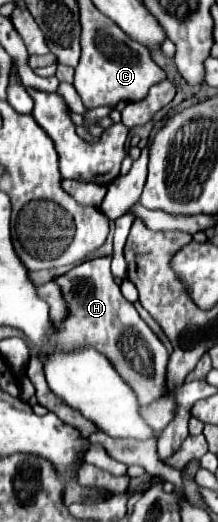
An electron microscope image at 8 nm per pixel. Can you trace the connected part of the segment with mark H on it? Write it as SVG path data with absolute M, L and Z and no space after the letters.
M111 258L87 260L55 280L63 288L67 304L71 304L71 316L65 320L65 328L59 334L59 344L63 344L63 348L75 348L79 344L99 348L99 352L109 356L109 360L115 364L115 370L131 384L131 388L135 388L139 404L147 406L169 392L169 352L155 332L141 320L135 306L123 298L109 266Z

